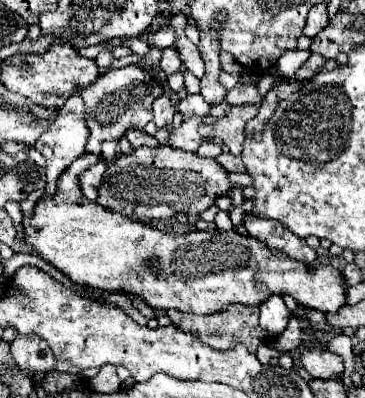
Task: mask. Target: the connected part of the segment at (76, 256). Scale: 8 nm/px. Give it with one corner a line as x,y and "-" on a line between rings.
86,152
76,158
76,162
72,162
58,180
58,192
52,198
42,198
36,204
34,216
22,220
26,242
36,248
38,256
56,266
72,282
96,290
134,292
154,310
174,308
192,314
216,314
226,310
230,304
260,306
272,294
292,296
300,306
320,312
336,312
346,304
346,280
334,266
318,264
312,268
296,262
280,250
268,250
268,246
258,238
240,234
236,230
194,230
172,236
150,224
136,222
120,212
112,212
104,206
88,202
80,190
80,174
98,162
104,162
104,156

